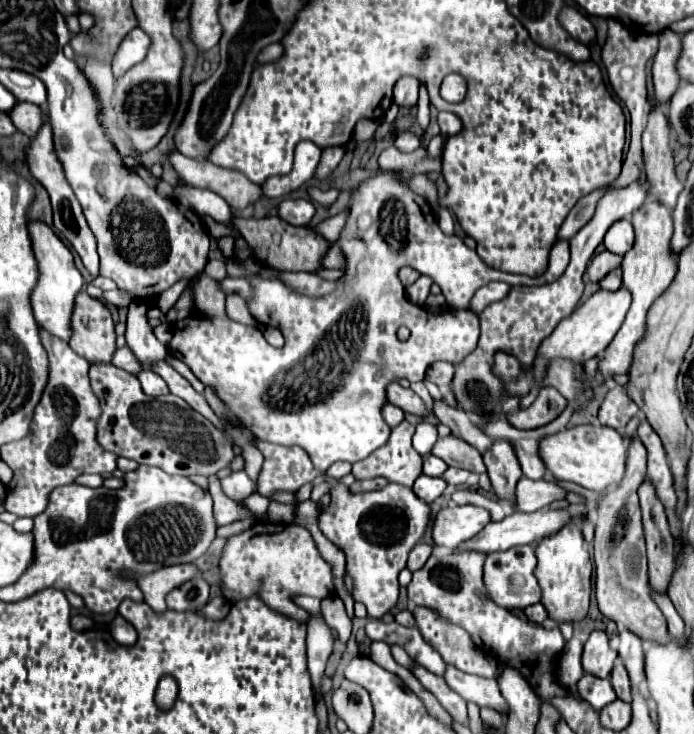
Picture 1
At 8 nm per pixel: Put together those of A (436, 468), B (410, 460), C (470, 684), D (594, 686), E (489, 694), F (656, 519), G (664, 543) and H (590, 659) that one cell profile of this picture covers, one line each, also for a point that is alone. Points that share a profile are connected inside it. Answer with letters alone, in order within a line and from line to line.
A
B
C E
D
F G
H

